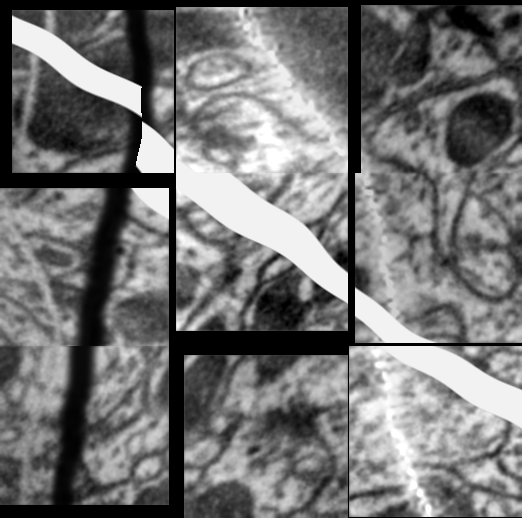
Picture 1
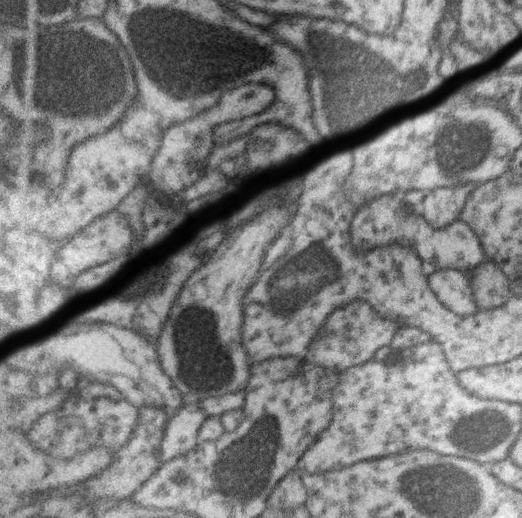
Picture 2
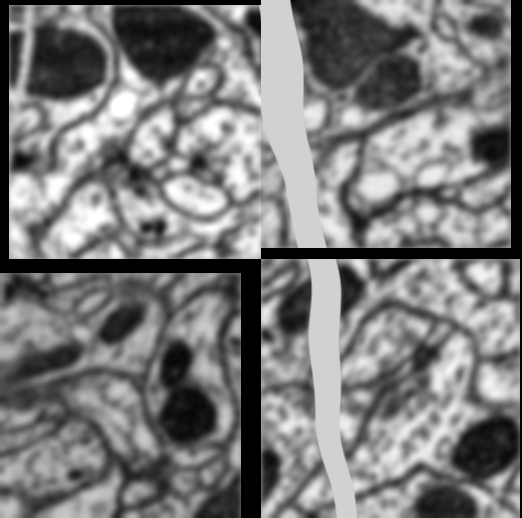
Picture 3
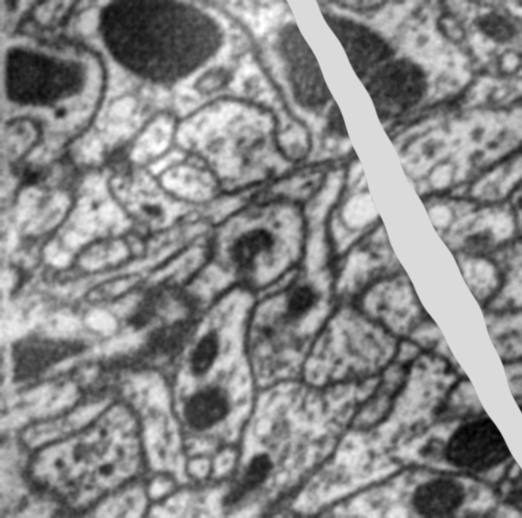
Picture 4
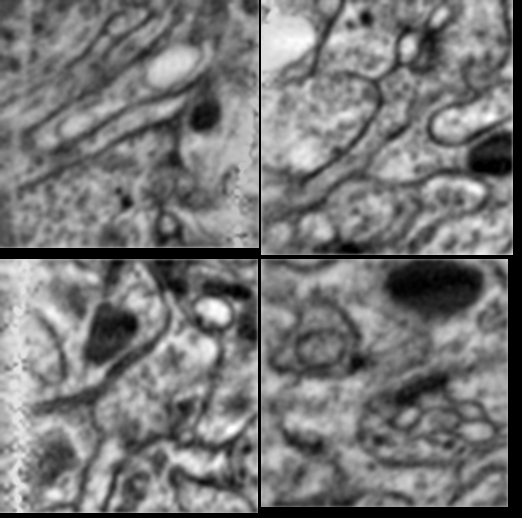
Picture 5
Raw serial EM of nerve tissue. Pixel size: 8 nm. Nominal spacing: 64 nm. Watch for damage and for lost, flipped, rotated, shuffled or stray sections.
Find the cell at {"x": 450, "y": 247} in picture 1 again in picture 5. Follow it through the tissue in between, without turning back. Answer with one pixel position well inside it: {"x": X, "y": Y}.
{"x": 240, "y": 389}

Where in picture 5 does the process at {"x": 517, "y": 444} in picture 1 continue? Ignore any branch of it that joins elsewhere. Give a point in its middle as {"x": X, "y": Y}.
{"x": 507, "y": 98}

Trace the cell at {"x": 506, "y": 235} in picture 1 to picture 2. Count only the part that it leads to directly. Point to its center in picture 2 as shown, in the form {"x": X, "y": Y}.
{"x": 389, "y": 218}

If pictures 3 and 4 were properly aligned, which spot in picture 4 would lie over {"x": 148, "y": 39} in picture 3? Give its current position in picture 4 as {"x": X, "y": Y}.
{"x": 150, "y": 43}

